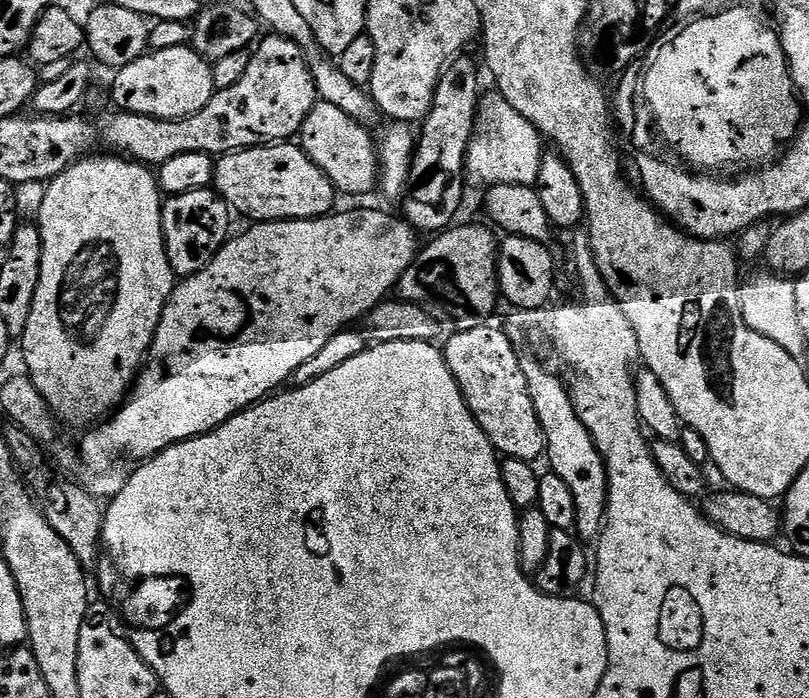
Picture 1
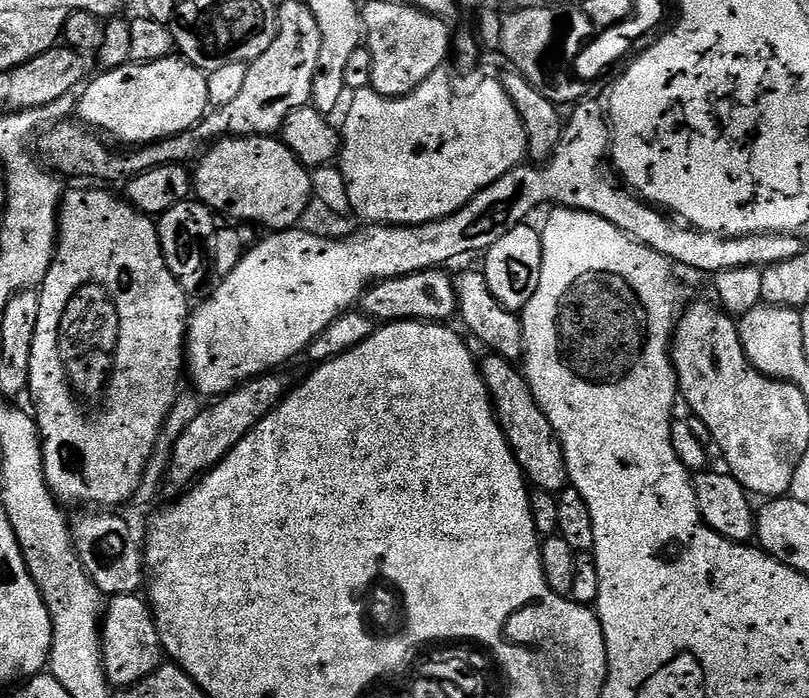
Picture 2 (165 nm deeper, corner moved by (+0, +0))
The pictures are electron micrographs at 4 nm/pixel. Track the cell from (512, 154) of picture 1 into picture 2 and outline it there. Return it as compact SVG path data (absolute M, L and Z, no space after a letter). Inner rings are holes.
M447 67L434 70L426 82L422 82L410 94L405 96L383 96L371 86L351 93L344 112L344 125L339 125L340 150L338 153L338 167L342 178L346 178L346 194L350 194L350 206L355 215L360 215L368 224L397 224L403 228L413 228L426 222L434 222L462 210L466 202L470 202L483 188L498 182L510 170L521 167L528 154L526 130L522 130L522 118L518 118L518 110L514 110L514 102L510 102L510 94L506 94L503 83L499 79L484 80L473 86L469 92L456 92L452 85L452 76Z

